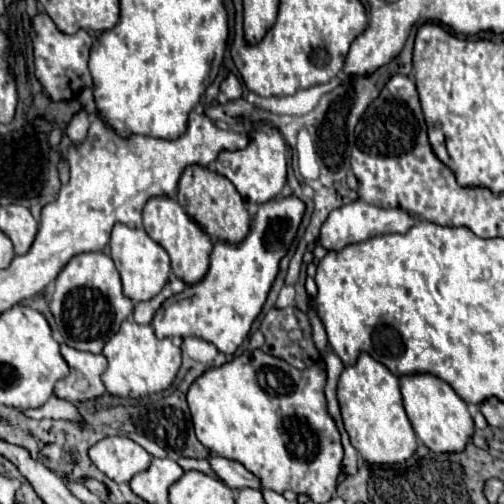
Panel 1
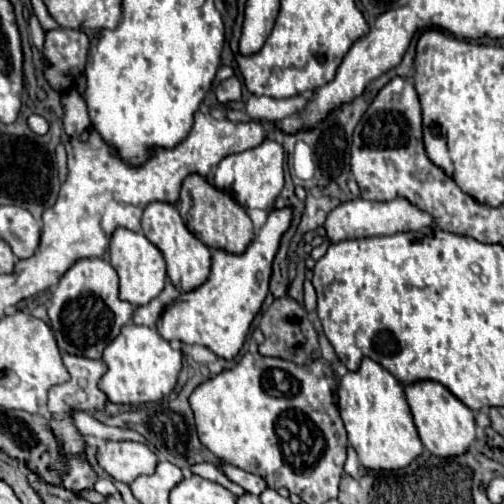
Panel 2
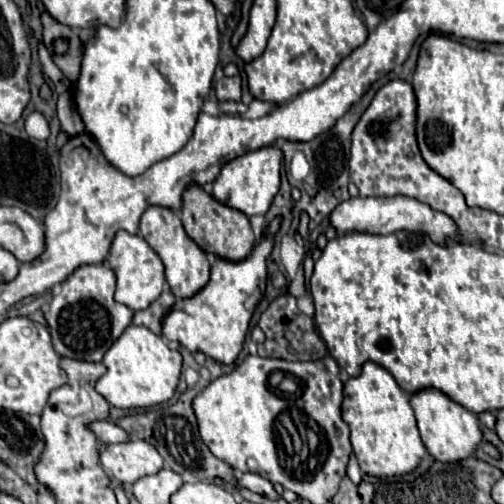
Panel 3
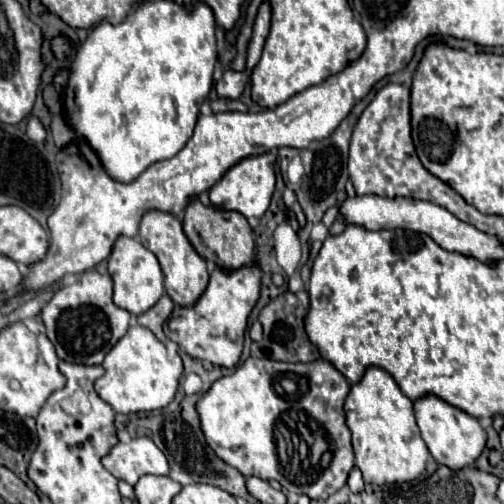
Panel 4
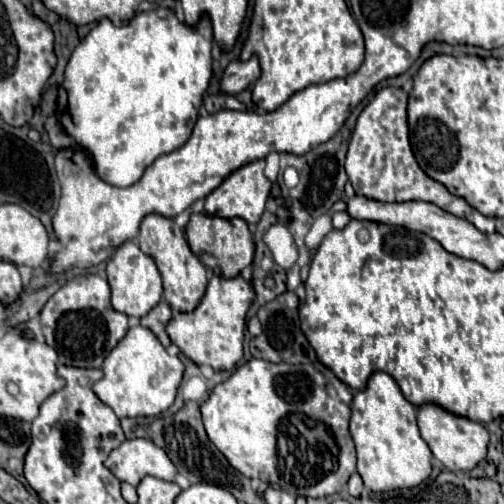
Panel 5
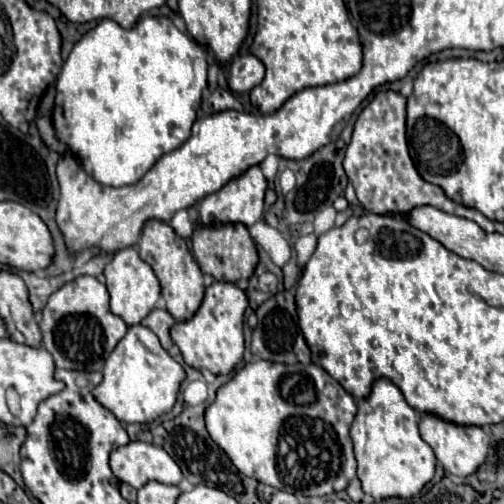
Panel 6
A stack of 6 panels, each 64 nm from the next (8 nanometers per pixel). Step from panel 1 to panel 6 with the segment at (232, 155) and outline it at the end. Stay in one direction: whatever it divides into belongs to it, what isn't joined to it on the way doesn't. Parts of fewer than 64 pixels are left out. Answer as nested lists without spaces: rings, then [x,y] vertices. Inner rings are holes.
[[[250,166],[244,174],[232,178],[218,192],[208,194],[200,202],[200,222],[204,222],[204,224],[214,224],[214,220],[216,222],[242,222],[246,226],[260,222],[262,212],[264,212],[266,188],[268,188],[268,182],[266,182],[260,166]]]

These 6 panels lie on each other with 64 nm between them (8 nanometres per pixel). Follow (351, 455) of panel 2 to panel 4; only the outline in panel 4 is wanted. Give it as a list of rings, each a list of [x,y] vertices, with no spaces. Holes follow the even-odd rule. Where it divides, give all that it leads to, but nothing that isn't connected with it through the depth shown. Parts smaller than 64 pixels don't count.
[[[352,468],[352,472],[350,472],[350,476],[348,476],[348,486],[352,488],[352,492],[360,492],[362,488],[364,488],[364,480],[362,480],[362,472],[360,472],[360,468]]]

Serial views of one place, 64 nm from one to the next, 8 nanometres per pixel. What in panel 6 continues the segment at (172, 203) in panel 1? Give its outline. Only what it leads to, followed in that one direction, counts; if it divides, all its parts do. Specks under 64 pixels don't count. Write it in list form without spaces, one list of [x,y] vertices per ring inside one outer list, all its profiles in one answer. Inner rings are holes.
[[[148,220],[142,230],[142,238],[138,242],[140,256],[144,262],[148,262],[160,284],[162,284],[162,296],[166,300],[166,310],[176,318],[176,320],[188,320],[188,316],[194,316],[196,308],[200,306],[204,298],[204,274],[194,260],[194,256],[188,250],[188,244],[184,238],[176,234],[176,230],[168,222],[160,220]]]

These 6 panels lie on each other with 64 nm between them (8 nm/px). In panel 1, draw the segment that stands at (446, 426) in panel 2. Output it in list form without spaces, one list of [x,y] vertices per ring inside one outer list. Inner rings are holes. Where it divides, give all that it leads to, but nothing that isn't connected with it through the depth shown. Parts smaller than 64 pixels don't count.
[[[408,374],[400,376],[400,390],[406,414],[418,438],[432,452],[462,452],[466,442],[474,432],[472,416],[466,408],[466,402],[452,390],[450,384],[432,374]]]

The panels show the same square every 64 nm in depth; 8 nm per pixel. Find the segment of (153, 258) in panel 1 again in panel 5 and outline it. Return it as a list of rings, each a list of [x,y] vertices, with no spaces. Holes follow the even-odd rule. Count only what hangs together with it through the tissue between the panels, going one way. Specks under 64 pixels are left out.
[[[126,240],[124,244],[120,244],[116,248],[112,258],[108,260],[106,274],[108,274],[108,284],[112,288],[112,306],[114,306],[114,310],[124,312],[126,316],[142,318],[162,298],[162,278],[156,268],[156,262],[152,260],[152,256],[144,254],[140,250],[140,246],[132,240]]]

